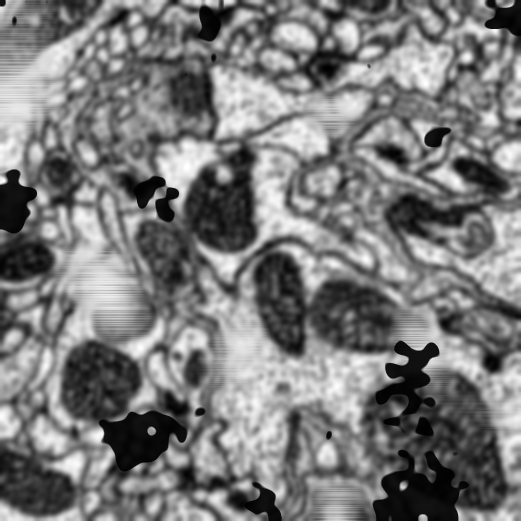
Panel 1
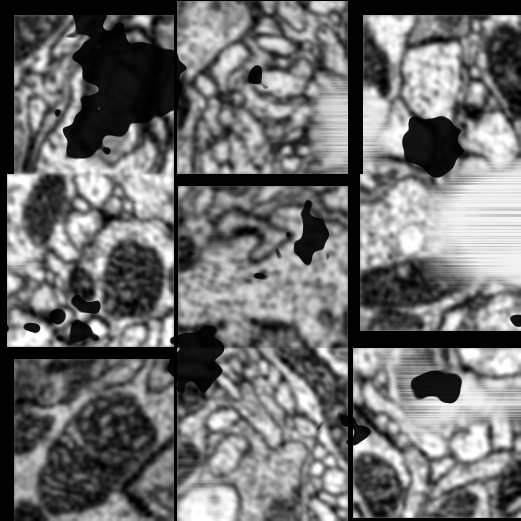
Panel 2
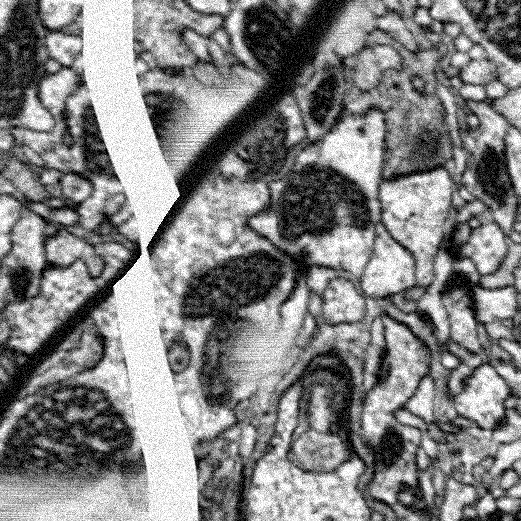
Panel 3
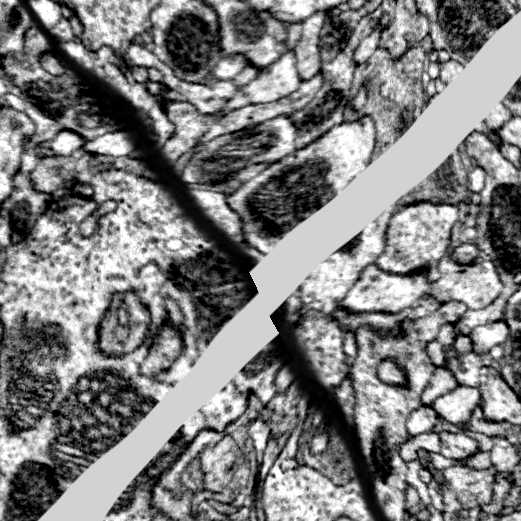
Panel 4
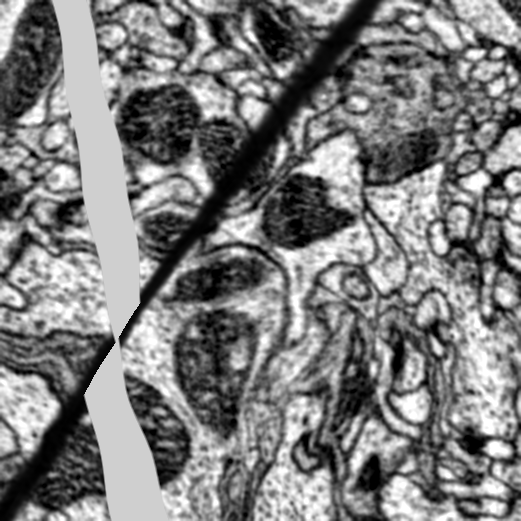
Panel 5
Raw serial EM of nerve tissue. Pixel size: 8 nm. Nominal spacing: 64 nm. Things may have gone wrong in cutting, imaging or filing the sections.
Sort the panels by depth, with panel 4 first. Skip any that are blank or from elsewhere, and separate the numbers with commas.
4, 2, 3, 1, 5

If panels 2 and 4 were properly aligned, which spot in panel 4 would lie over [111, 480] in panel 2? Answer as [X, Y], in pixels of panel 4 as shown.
[149, 484]

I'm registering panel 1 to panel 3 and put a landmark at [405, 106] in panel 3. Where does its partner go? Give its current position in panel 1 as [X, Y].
[141, 102]

